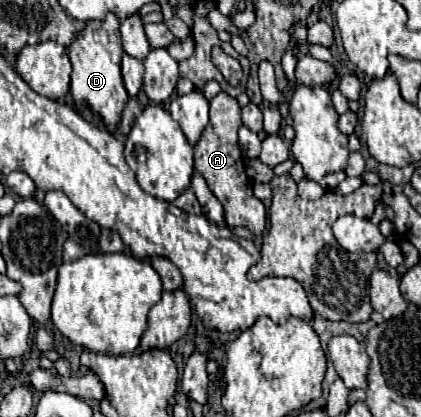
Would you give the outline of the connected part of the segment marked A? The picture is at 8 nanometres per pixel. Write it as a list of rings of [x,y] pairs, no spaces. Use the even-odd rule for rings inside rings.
[[[218,93],[210,99],[210,123],[206,125],[200,141],[194,145],[194,167],[206,179],[210,191],[224,207],[224,217],[228,227],[246,227],[254,235],[260,235],[266,227],[266,207],[260,199],[254,197],[250,179],[246,177],[244,157],[238,145],[238,129],[240,129],[240,105],[234,97],[226,93]]]

